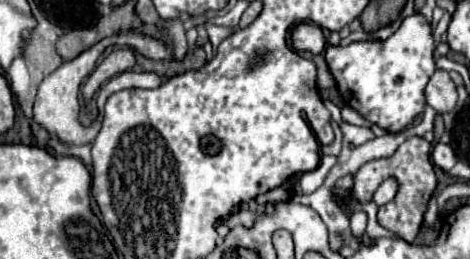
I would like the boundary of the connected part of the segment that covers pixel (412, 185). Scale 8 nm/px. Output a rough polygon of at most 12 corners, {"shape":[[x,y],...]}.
{"shape":[[408,138],[390,158],[354,176],[360,202],[386,178],[398,194],[380,208],[386,230],[406,242],[420,232],[436,188],[432,144]]}

